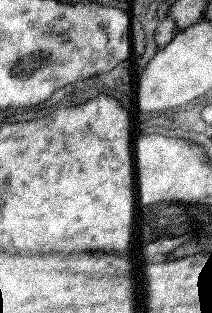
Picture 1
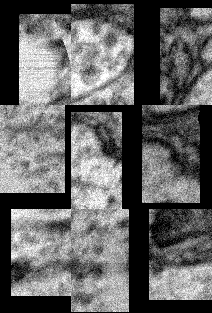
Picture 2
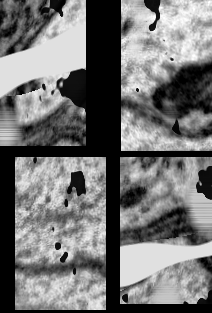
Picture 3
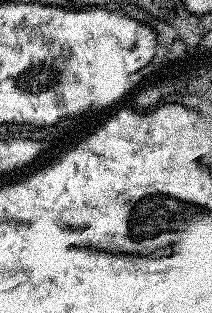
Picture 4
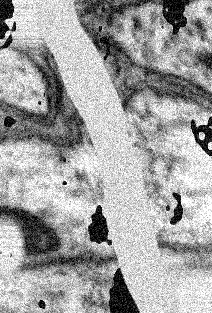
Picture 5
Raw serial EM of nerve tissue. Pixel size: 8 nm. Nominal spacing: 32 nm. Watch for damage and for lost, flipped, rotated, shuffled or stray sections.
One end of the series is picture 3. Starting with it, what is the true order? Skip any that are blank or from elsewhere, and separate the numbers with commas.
3, 5, 1, 4, 2

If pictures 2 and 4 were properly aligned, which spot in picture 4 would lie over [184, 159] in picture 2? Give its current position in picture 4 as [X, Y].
[199, 121]

